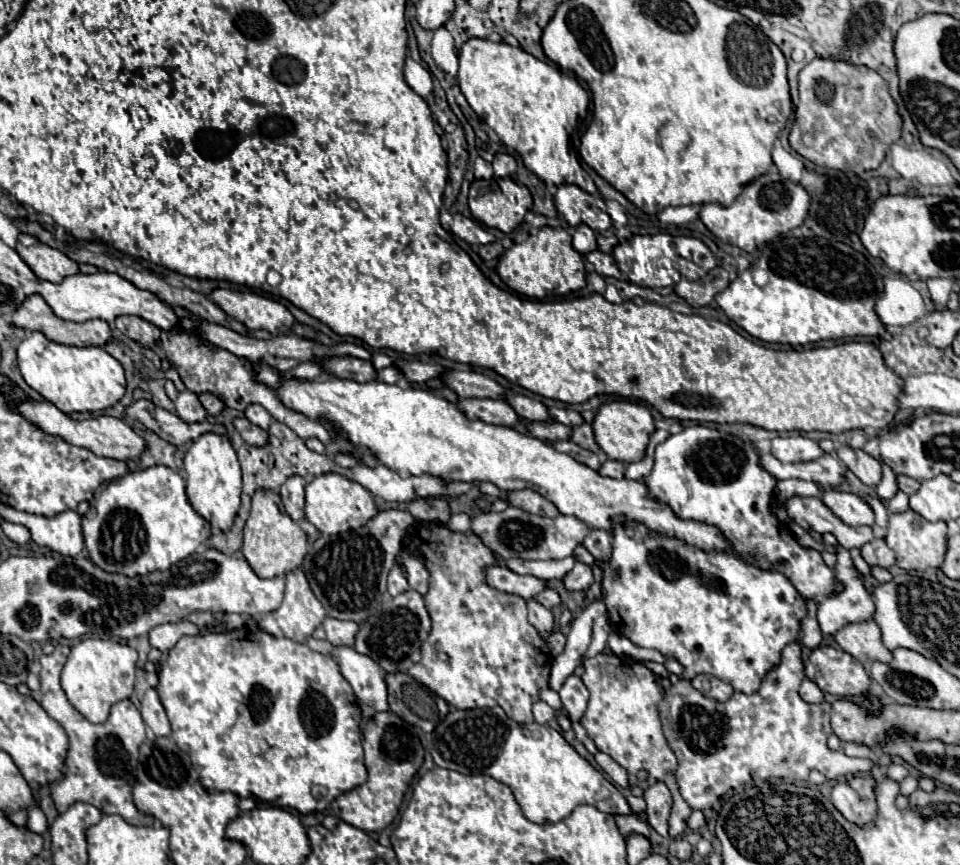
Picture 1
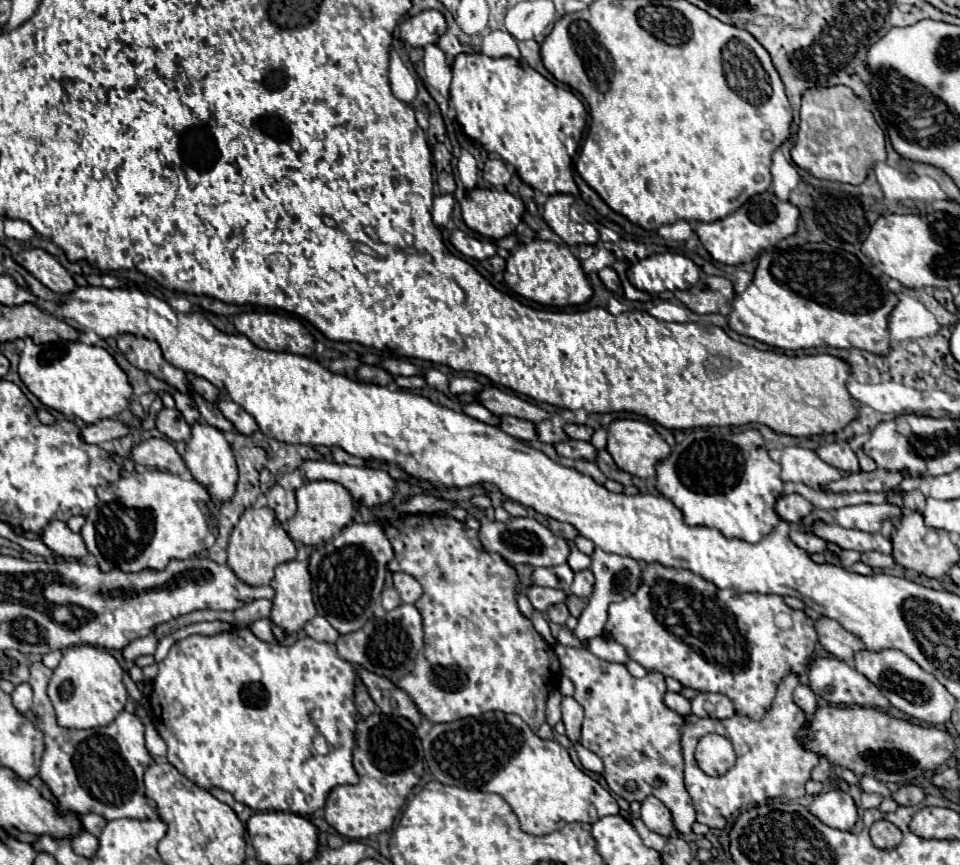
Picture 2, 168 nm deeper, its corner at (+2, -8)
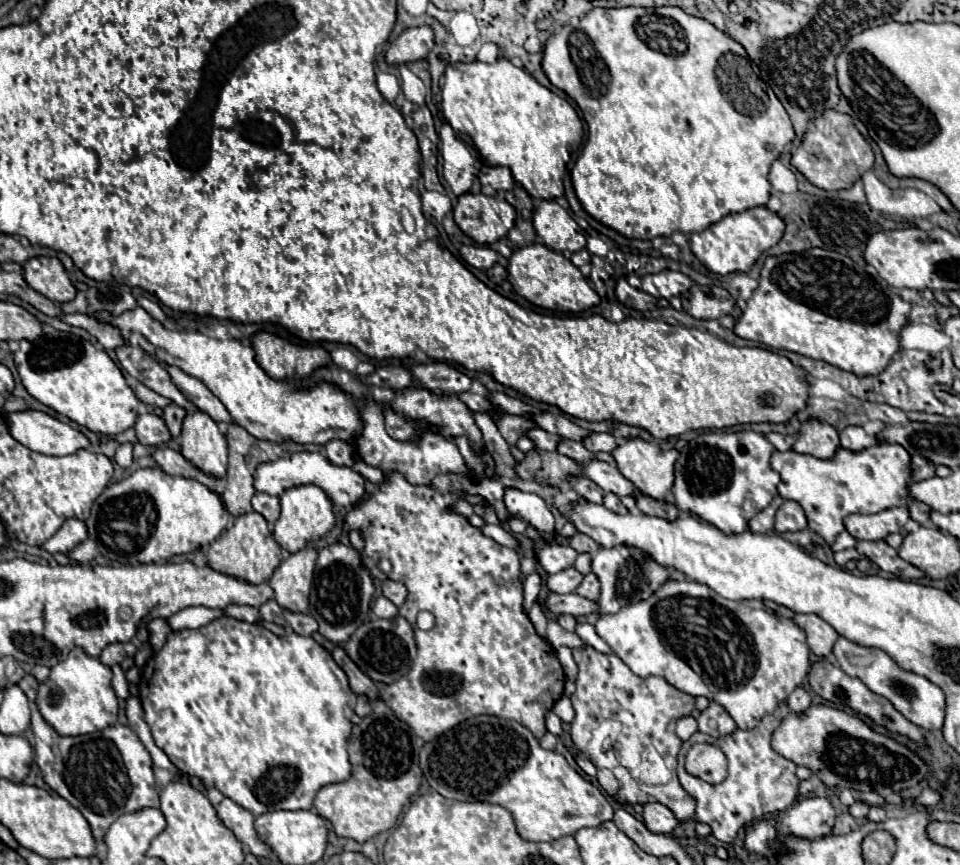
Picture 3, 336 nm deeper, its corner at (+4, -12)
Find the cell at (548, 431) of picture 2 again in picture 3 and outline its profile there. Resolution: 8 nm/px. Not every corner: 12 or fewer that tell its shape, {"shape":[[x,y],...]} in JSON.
{"shape":[[561,438],[557,452],[585,464],[595,458],[581,442]]}

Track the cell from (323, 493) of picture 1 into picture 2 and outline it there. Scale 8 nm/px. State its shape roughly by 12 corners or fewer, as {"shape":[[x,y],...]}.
{"shape":[[329,480],[297,492],[293,542],[319,546],[353,522],[349,492]]}

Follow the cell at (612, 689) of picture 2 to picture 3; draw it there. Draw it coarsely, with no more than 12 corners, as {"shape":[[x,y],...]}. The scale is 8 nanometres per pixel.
{"shape":[[593,648],[571,736],[619,804],[695,800],[675,724],[695,698]]}

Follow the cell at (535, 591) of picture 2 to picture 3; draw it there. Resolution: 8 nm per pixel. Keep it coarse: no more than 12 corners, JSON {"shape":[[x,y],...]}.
{"shape":[[549,592],[545,608],[559,614],[585,616],[597,604],[577,594]]}

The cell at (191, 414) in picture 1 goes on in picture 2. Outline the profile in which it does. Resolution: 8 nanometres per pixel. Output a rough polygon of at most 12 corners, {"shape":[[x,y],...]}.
{"shape":[[163,408],[155,428],[173,442],[187,442],[191,426],[177,408]]}

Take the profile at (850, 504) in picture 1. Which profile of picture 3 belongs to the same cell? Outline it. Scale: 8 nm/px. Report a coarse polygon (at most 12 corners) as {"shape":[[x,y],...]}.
{"shape":[[905,506],[851,514],[845,528],[855,540],[883,540],[909,518]]}

